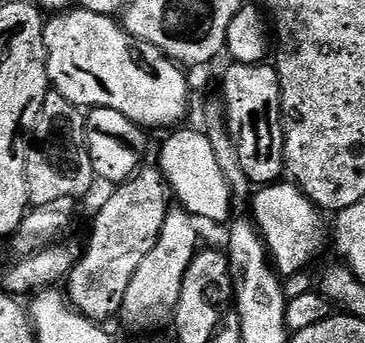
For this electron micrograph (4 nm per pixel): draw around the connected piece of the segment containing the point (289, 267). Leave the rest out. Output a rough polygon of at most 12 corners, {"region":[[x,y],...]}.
{"region":[[290,181],[254,192],[276,272],[307,271],[329,243],[319,208]]}

